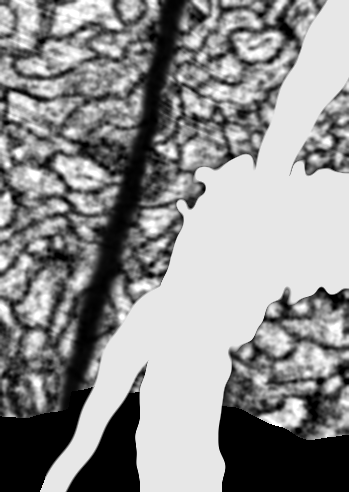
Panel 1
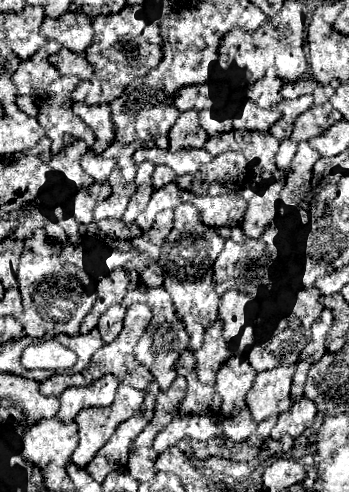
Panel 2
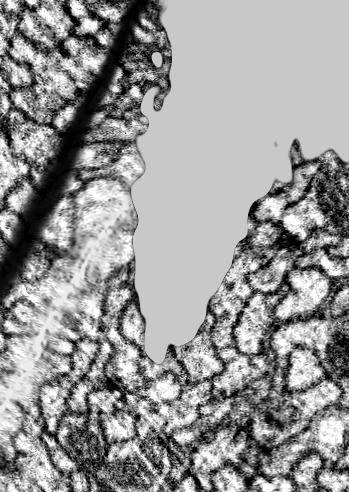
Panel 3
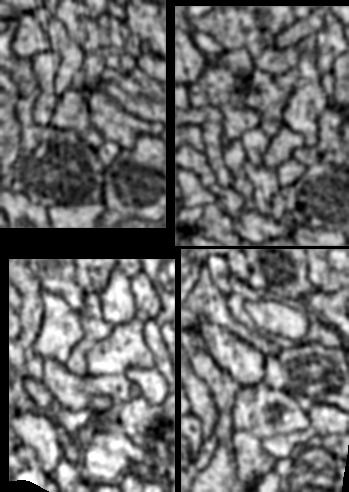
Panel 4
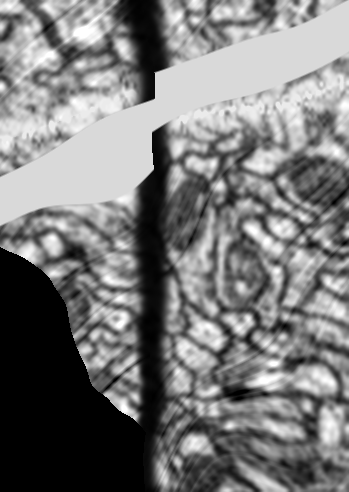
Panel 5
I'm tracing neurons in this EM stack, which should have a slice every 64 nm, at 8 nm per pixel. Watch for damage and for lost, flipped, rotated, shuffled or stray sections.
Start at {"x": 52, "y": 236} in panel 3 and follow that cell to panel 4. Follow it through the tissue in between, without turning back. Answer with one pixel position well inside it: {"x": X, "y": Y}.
{"x": 195, "y": 194}

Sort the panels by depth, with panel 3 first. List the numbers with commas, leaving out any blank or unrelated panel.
3, 1, 4, 5, 2

